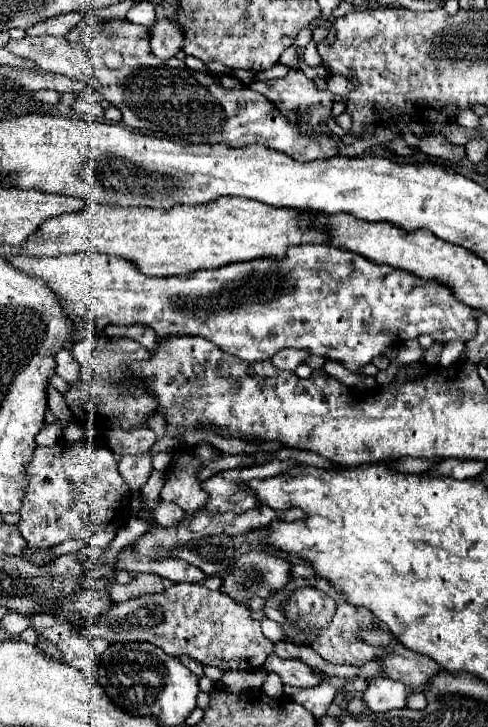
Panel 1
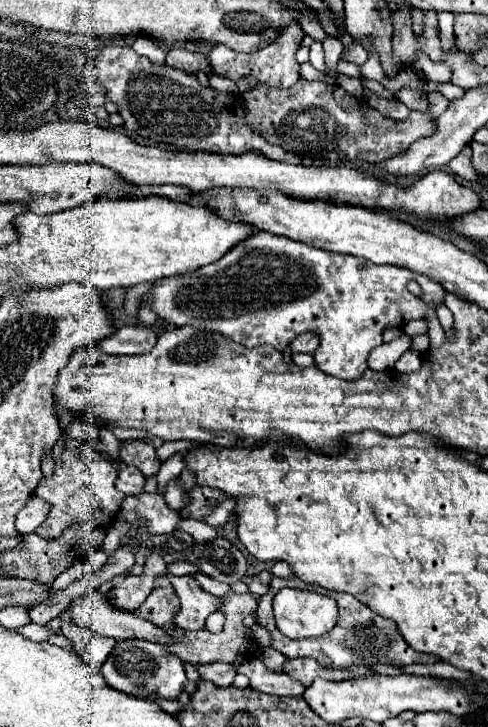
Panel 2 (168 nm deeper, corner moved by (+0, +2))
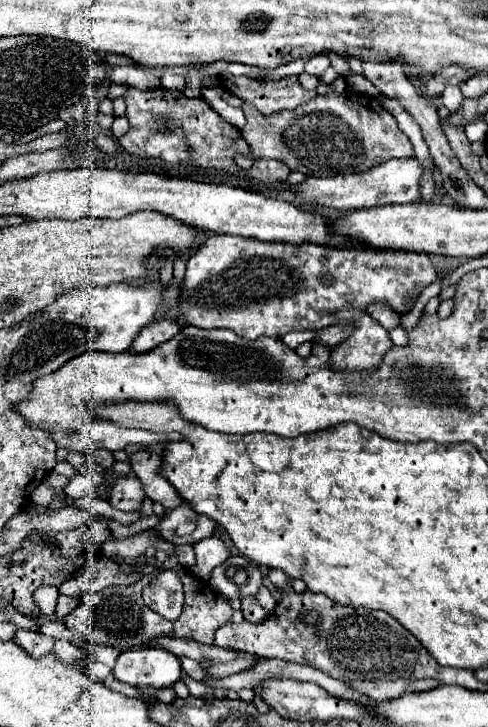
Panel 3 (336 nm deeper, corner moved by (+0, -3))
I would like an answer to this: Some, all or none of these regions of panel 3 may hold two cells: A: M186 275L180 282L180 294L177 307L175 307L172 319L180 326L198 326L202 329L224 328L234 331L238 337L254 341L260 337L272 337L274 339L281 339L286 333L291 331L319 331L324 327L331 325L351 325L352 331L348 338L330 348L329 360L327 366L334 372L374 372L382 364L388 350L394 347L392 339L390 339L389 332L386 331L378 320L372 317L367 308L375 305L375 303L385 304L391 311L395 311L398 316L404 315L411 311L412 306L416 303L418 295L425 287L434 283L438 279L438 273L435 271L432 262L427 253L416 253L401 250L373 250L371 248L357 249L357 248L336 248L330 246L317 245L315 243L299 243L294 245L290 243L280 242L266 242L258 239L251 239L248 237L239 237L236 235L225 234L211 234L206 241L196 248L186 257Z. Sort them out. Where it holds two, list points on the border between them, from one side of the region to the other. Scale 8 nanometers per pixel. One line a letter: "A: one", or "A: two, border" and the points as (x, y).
A: one

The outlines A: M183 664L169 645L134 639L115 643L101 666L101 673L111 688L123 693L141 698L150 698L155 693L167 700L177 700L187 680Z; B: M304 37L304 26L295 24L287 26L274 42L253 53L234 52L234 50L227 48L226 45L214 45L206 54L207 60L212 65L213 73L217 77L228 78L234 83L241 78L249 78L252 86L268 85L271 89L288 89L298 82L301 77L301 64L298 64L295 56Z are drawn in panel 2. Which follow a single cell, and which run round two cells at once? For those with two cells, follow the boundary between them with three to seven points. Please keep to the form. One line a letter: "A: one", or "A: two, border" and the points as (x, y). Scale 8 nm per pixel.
A: one
B: one

